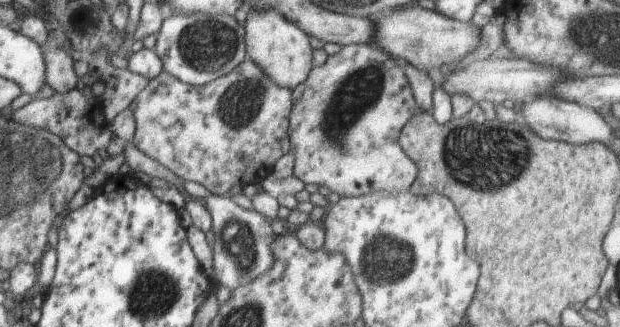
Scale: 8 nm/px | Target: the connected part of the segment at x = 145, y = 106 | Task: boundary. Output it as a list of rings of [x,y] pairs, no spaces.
[[[249,58],[231,73],[205,85],[194,86],[175,79],[163,70],[133,98],[130,109],[136,121],[135,147],[173,171],[184,182],[195,181],[211,194],[229,195],[237,186],[257,185],[272,173],[274,165],[290,152],[289,119],[292,112],[292,89],[275,85]]]

